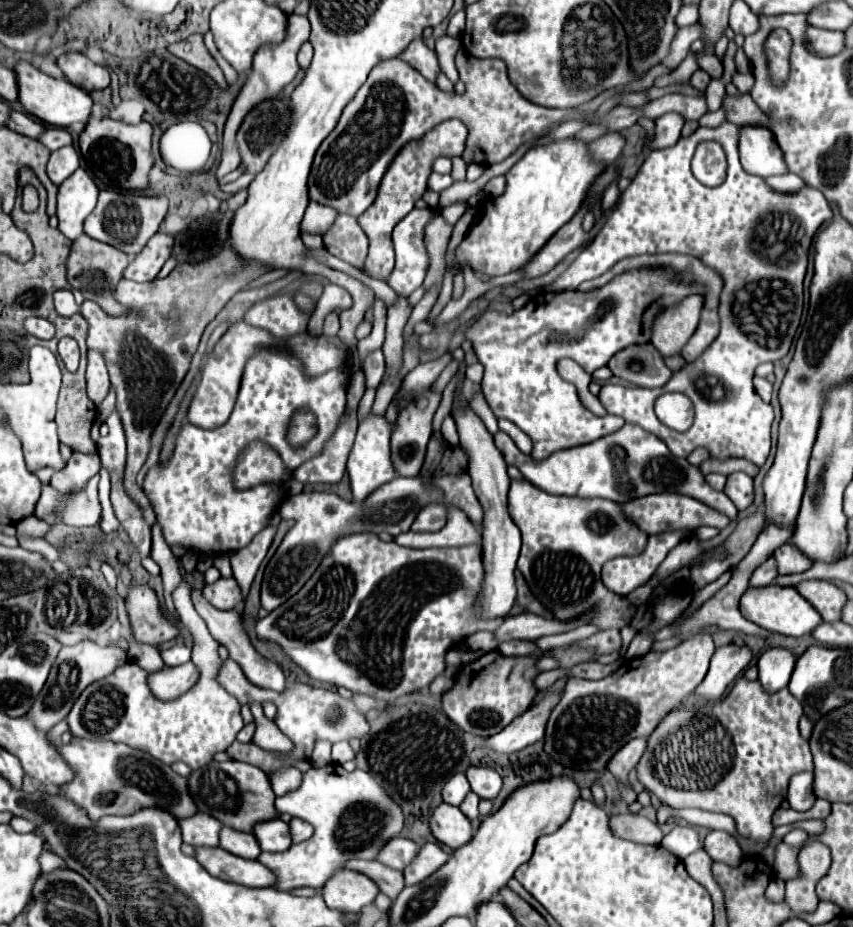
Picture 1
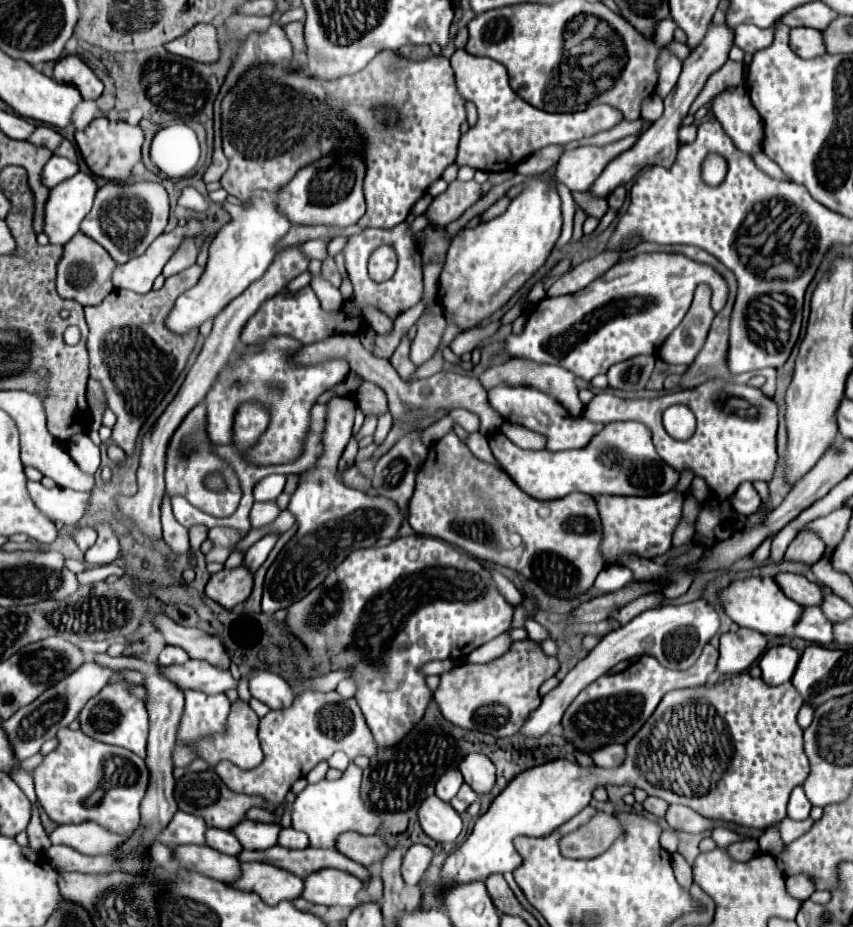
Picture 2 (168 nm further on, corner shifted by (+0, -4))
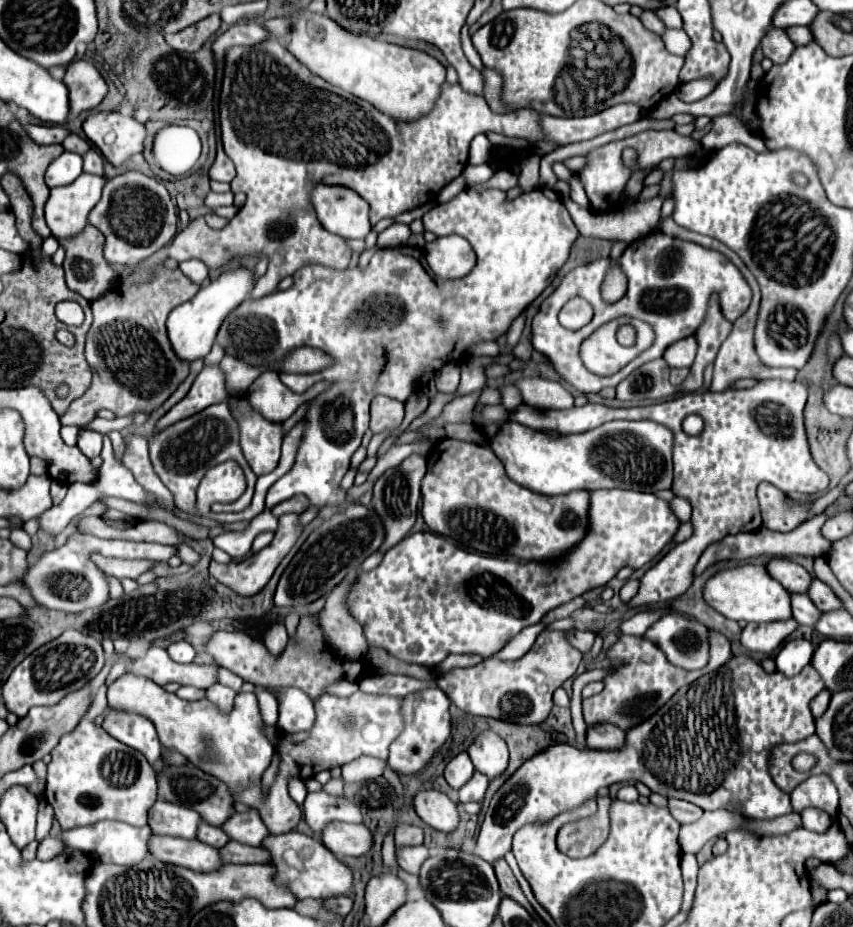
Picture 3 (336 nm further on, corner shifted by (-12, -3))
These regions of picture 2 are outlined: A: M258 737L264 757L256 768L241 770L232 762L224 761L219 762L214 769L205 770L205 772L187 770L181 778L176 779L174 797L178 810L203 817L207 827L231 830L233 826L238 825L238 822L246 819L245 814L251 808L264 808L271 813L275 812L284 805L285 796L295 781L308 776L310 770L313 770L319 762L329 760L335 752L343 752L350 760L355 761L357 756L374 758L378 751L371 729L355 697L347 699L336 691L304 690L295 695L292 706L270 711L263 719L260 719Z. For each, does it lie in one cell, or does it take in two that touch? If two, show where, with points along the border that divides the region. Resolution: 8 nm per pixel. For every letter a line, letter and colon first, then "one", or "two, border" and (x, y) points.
A: two, border (214, 769), (216, 774), (231, 790), (247, 795), (259, 796), (265, 802), (265, 807)

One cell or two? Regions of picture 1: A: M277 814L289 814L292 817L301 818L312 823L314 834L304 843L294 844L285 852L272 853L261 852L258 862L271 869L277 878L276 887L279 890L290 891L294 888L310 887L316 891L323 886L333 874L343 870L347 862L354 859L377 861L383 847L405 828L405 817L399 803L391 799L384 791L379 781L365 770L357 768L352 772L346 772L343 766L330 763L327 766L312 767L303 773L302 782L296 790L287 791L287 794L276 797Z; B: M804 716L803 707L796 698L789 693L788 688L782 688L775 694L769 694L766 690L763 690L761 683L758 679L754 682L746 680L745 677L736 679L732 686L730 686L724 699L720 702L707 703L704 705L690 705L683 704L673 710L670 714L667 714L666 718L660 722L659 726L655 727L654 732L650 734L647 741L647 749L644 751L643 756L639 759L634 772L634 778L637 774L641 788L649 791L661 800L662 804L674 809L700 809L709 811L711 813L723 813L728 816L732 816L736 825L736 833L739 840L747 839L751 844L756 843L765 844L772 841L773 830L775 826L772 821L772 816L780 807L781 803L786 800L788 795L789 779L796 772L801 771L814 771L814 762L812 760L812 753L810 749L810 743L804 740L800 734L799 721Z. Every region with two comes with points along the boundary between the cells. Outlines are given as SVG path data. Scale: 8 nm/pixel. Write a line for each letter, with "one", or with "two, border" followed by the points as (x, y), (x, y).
A: one
B: one

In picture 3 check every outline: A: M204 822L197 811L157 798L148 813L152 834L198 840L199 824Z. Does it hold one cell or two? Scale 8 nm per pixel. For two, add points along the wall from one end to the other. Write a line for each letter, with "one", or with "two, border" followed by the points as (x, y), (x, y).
A: one

